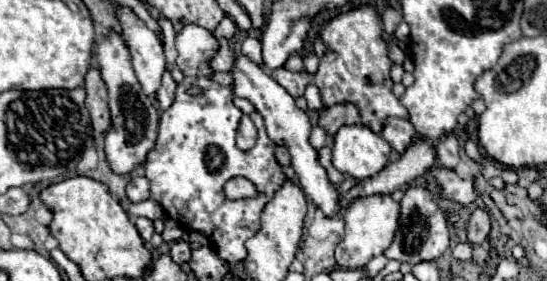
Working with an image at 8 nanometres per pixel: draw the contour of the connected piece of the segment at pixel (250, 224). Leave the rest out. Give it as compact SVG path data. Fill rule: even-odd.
M187 23L183 25L183 29L175 35L175 47L177 47L177 67L181 69L183 73L183 81L177 85L177 91L175 91L175 99L173 99L173 105L169 109L163 111L161 119L159 119L159 137L155 141L155 147L147 153L147 161L145 161L145 177L151 181L151 197L163 207L163 211L167 213L169 217L169 211L177 211L175 219L177 221L185 221L187 227L191 231L199 231L199 233L205 233L205 237L215 243L217 247L217 255L227 261L227 263L237 263L237 261L243 261L247 257L247 249L245 249L245 241L257 233L259 229L259 215L261 215L261 209L271 201L273 193L285 183L285 175L275 159L275 143L267 137L265 133L265 125L263 125L263 117L255 111L251 113L251 119L257 127L257 143L253 145L253 149L247 149L247 151L241 151L237 145L235 145L235 135L237 135L237 129L239 129L239 121L241 121L241 111L233 105L233 93L231 89L227 87L221 87L219 83L215 83L211 79L211 75L215 73L211 69L211 59L217 55L219 51L219 39L195 25L195 23ZM189 85L199 85L205 89L203 95L199 97L193 97L193 95L187 95L185 89ZM233 177L247 177L249 181L255 183L257 191L259 191L259 197L257 199L241 199L241 201L229 201L225 195L223 195L223 185L227 179L233 179Z

